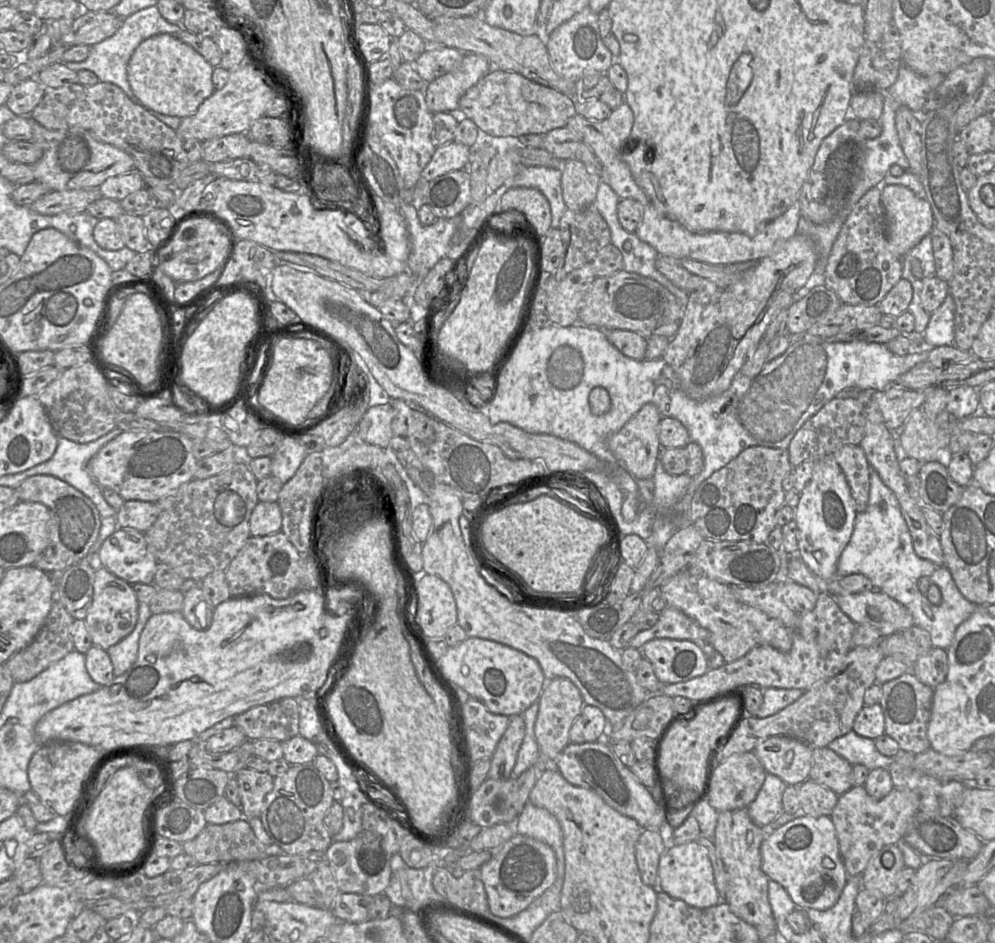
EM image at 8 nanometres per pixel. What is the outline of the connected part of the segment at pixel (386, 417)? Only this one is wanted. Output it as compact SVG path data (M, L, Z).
M380 403L367 409L356 427L356 435L366 443L388 448L392 438L394 409L389 403Z

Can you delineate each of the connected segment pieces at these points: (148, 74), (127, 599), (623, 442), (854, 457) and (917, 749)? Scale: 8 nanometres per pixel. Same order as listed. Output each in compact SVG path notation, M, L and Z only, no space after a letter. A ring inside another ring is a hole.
M159 34L144 40L136 48L128 64L127 76L134 95L148 111L185 118L193 115L215 92L212 83L213 70L214 67L190 45L182 42L175 35Z
M99 566L95 571L92 602L84 619L93 645L107 650L128 636L136 626L138 606L132 585Z
M653 403L645 404L618 432L608 440L608 448L635 479L652 478L655 472L661 445L658 436L659 423L662 418Z
M846 445L831 454L845 474L854 499L856 512L868 506L871 466L860 445Z
M912 672L882 684L881 688L882 697L879 704L884 714L885 734L893 738L902 751L917 754L928 750L930 742L927 730L934 688L921 683Z

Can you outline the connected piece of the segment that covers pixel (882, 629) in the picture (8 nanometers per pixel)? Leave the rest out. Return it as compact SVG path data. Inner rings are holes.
M882 591L831 595L856 624L868 624L887 637L914 625L911 612Z

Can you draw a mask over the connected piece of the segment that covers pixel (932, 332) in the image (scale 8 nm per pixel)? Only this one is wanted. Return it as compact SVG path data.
M948 294L931 315L928 325L923 332L923 338L928 346L952 346L954 345L954 315L955 302Z

